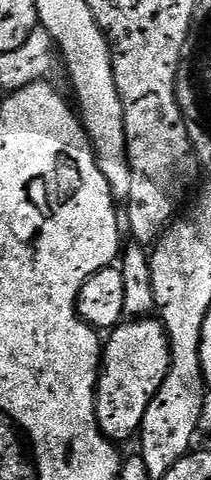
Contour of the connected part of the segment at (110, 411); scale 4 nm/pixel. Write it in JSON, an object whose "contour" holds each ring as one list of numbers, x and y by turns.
{"contour":[[148,316,146,318,137,318,134,320,124,320,106,335,105,345,101,350,101,369,99,371,99,383,95,385,95,419,99,425,99,430,106,437,116,444,123,444,126,438,134,439,138,435,141,428,141,420,145,420,145,411,149,408,149,404,153,400,153,396,157,396,157,392,161,388,161,384,165,380,165,376,171,370,171,342,167,339,167,329,158,317]]}

